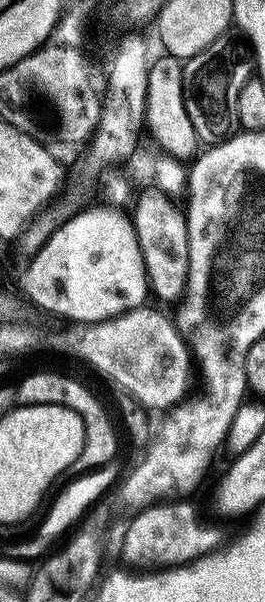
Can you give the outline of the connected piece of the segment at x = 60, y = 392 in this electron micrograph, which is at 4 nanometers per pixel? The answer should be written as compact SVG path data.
M37 370L34 374L25 374L20 382L24 386L33 386L33 390L29 390L29 394L33 394L33 398L49 398L49 406L65 406L69 410L74 410L83 420L85 443L83 452L79 452L79 456L75 456L75 464L71 464L68 468L67 474L70 479L81 478L89 471L100 470L102 466L108 466L114 461L119 435L110 430L109 424L105 420L103 402L100 402L79 379L68 378L65 374L56 374L53 370Z

